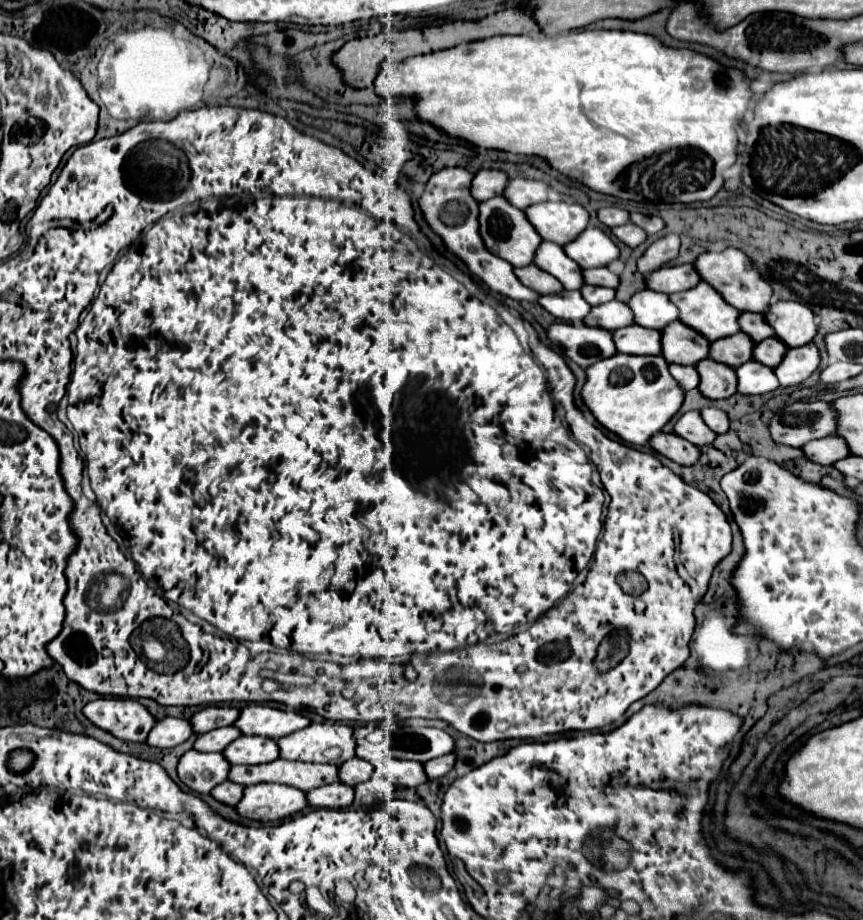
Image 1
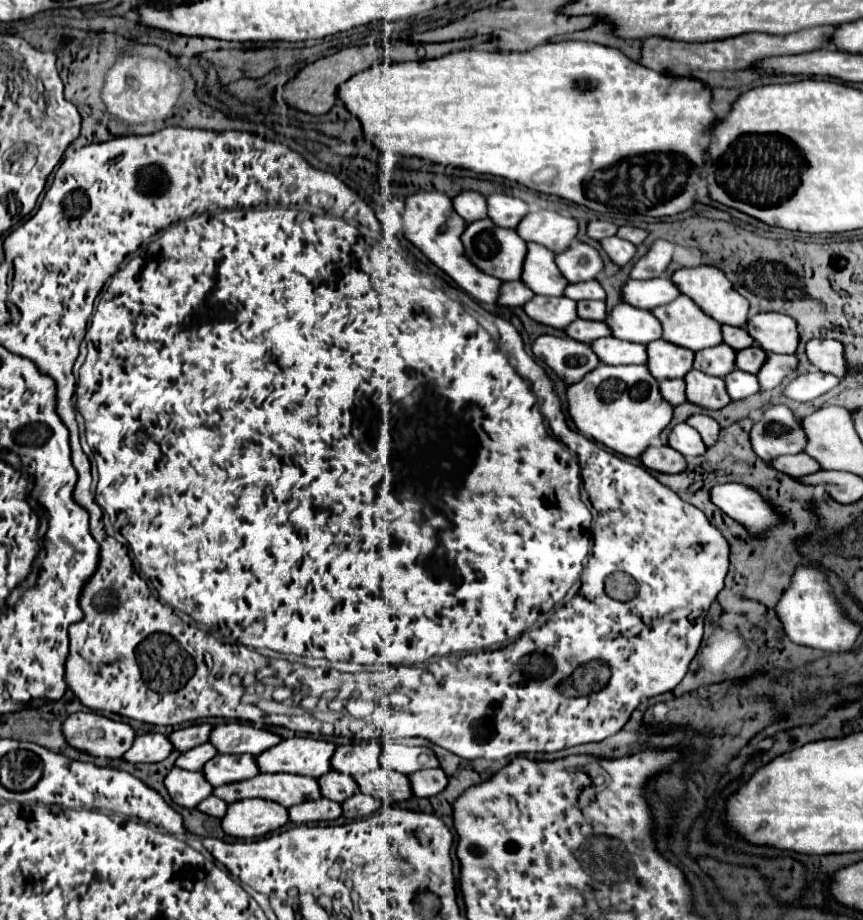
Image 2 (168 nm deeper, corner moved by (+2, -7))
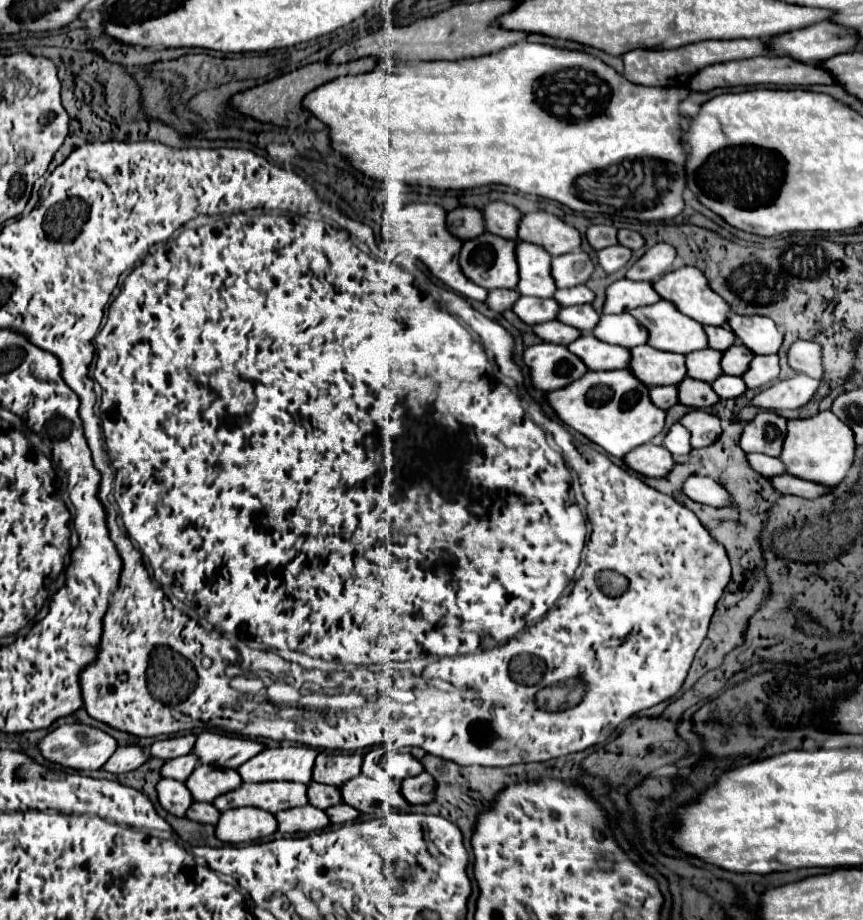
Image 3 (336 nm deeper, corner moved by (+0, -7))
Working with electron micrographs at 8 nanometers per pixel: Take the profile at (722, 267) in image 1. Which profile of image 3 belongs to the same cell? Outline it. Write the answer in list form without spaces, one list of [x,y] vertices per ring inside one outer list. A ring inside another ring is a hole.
[[[683,266],[679,270],[673,270],[673,272],[665,274],[659,282],[653,284],[653,288],[663,300],[671,302],[681,314],[697,320],[699,324],[711,324],[711,326],[725,326],[727,324],[729,306],[723,302],[723,298],[719,298],[719,294],[715,294],[709,288],[707,278],[695,266]]]

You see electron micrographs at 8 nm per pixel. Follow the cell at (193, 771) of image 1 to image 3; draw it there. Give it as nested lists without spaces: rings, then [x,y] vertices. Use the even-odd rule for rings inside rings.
[[[165,778],[165,780],[159,780],[155,788],[157,788],[157,800],[161,808],[173,816],[183,816],[187,808],[193,804],[189,790],[183,786],[183,782]]]

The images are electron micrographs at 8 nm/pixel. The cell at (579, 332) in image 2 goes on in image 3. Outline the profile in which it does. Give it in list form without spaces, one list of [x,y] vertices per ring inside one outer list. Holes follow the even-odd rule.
[[[551,320],[551,322],[543,322],[543,324],[535,324],[533,326],[533,332],[543,340],[543,342],[549,342],[549,344],[561,344],[561,346],[567,346],[571,344],[575,338],[581,336],[579,330],[571,328],[571,326],[565,326],[557,320]]]

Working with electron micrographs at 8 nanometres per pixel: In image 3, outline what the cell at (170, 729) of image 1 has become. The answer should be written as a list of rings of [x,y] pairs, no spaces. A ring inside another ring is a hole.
[[[123,746],[123,748],[117,748],[115,754],[103,764],[103,770],[111,772],[111,774],[131,772],[131,770],[139,768],[147,758],[149,756],[139,746]]]

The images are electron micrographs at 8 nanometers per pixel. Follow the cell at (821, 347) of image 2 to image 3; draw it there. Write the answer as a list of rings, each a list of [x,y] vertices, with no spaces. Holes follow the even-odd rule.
[[[795,342],[787,352],[787,360],[797,374],[807,374],[821,380],[821,348],[815,346],[815,342]]]

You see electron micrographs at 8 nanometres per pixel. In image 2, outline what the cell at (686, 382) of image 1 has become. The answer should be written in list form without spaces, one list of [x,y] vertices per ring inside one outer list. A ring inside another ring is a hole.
[[[681,378],[677,380],[661,380],[659,382],[661,396],[671,402],[671,406],[679,406],[685,402],[685,382]]]

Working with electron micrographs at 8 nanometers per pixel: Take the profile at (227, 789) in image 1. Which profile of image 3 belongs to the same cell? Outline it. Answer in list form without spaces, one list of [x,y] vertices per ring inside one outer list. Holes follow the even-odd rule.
[[[193,802],[189,806],[189,810],[185,812],[185,818],[193,820],[193,822],[201,822],[201,824],[217,824],[219,820],[219,812],[215,812],[215,806],[213,804],[207,804],[207,802]]]

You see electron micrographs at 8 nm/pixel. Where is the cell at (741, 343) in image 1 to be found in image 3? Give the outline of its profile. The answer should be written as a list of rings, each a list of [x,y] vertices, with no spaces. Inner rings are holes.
[[[705,348],[697,350],[685,356],[685,366],[687,366],[687,376],[701,380],[701,382],[713,382],[717,376],[721,376],[721,366],[719,366],[721,352]]]

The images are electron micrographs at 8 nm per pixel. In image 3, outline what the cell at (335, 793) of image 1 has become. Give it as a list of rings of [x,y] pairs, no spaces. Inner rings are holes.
[[[301,806],[301,808],[291,808],[275,814],[277,820],[277,830],[281,834],[295,834],[295,832],[315,832],[323,830],[329,826],[329,818],[323,810],[315,806]]]

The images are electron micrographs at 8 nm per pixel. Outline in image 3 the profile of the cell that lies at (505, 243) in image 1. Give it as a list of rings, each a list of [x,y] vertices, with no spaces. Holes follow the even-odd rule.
[[[487,232],[463,244],[459,266],[471,282],[475,282],[477,286],[483,286],[485,290],[495,290],[495,288],[515,290],[519,282],[519,270],[515,262],[515,242],[505,238],[495,238],[493,234],[487,234]]]

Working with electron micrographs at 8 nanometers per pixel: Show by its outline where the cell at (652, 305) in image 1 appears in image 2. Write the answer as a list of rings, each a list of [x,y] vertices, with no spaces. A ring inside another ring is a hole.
[[[621,302],[613,308],[611,316],[607,316],[609,326],[613,326],[613,336],[629,342],[649,344],[663,334],[661,322],[649,310],[635,308],[627,302]]]

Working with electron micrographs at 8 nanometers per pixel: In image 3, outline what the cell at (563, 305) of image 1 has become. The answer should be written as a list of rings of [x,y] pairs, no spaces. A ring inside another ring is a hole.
[[[519,296],[517,302],[513,304],[513,312],[529,326],[533,324],[541,324],[541,322],[549,322],[551,318],[555,318],[555,314],[561,310],[561,306],[549,298],[527,298],[527,296]]]

